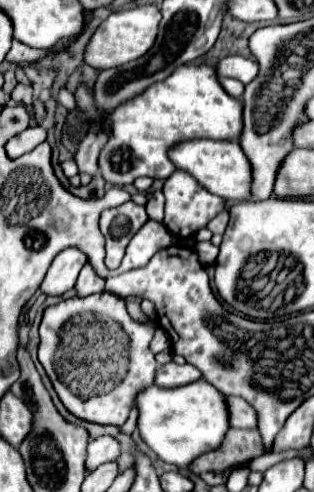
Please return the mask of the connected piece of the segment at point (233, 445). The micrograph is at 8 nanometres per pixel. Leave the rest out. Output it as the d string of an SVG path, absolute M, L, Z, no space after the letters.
M229 429L225 433L221 447L197 457L189 469L195 475L201 475L205 471L223 471L243 465L259 455L263 455L263 443L259 443L259 431Z

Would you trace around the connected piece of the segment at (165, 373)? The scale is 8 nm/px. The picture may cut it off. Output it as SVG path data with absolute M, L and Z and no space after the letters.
M169 361L165 365L159 365L157 367L157 373L155 373L155 385L167 387L167 389L179 387L179 385L187 385L187 383L193 383L197 379L201 379L199 369L195 369L189 363L177 365L175 361Z

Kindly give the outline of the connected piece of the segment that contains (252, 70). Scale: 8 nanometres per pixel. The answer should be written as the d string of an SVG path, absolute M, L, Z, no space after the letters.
M231 55L219 61L219 73L223 77L233 77L237 81L241 81L243 85L247 85L249 81L253 81L259 75L259 63L241 55Z

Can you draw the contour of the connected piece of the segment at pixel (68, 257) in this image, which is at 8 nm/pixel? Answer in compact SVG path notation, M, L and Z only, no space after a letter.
M77 249L61 251L53 259L53 263L41 283L41 293L49 295L49 297L59 297L59 295L67 293L69 289L73 289L83 265L85 265L85 257Z

